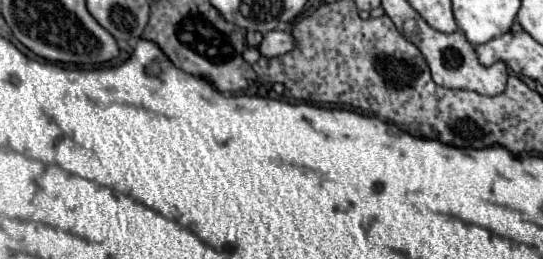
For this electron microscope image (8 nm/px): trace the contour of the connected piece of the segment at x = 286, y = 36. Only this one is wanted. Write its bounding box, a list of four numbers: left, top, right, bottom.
[260,29,294,57]

